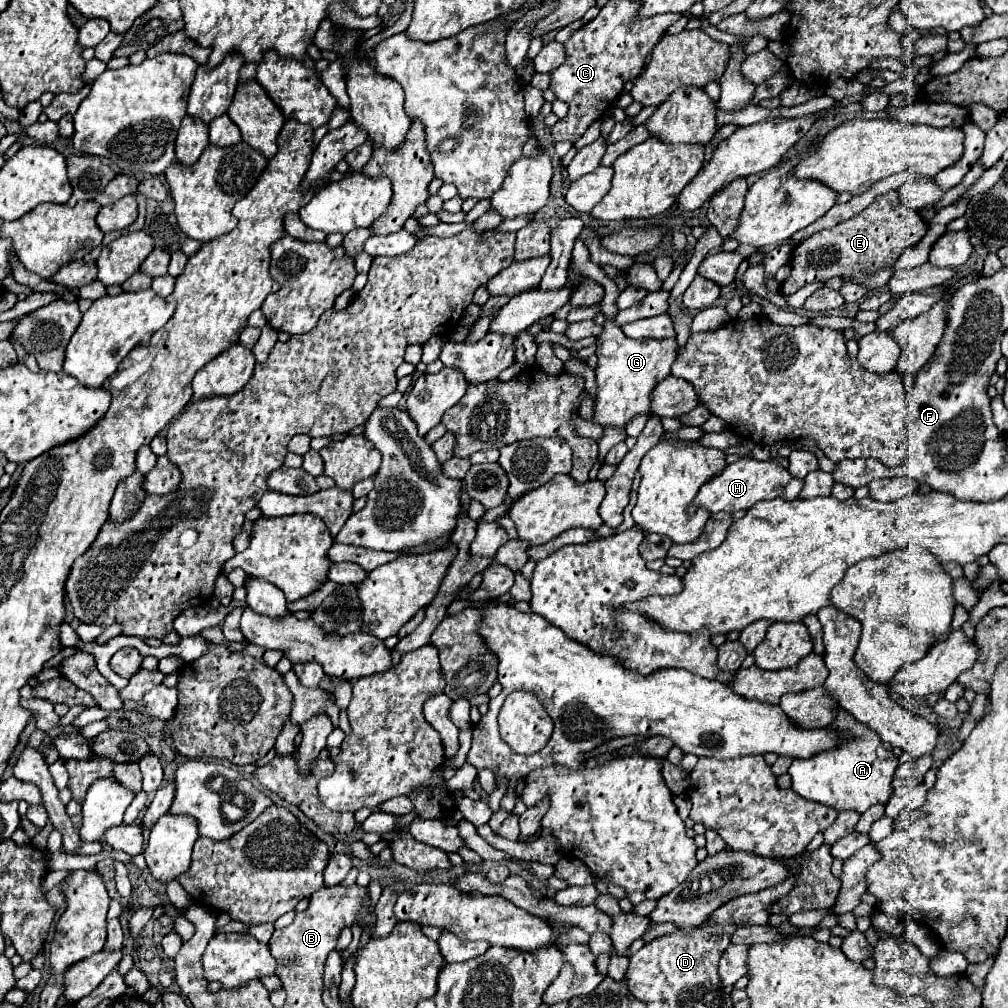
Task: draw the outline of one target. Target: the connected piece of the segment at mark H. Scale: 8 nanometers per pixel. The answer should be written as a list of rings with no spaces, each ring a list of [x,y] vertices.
[[[740,459],[732,465],[726,465],[726,469],[716,475],[712,481],[708,481],[700,493],[696,495],[696,503],[706,507],[712,515],[726,511],[726,513],[736,513],[740,509],[750,509],[752,505],[756,505],[758,501],[764,499],[776,499],[782,497],[786,501],[794,501],[798,497],[798,493],[802,491],[804,481],[792,477],[778,461],[768,459],[768,461],[756,461],[756,459]]]

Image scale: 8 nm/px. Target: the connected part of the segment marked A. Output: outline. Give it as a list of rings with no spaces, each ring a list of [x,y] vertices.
[[[844,709],[838,711],[838,719],[832,727],[840,733],[840,745],[832,751],[814,755],[810,759],[796,759],[790,765],[792,789],[808,801],[830,805],[836,811],[864,813],[872,805],[886,805],[892,797],[892,777],[898,767],[898,759],[892,753],[892,745],[882,743],[878,733],[858,723]]]

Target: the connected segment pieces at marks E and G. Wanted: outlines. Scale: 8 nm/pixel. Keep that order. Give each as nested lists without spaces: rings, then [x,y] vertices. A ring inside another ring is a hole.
[[[896,191],[880,195],[856,217],[838,223],[832,229],[824,229],[798,245],[792,251],[792,271],[784,283],[780,283],[780,293],[788,297],[814,281],[828,281],[832,277],[846,277],[854,273],[876,273],[892,267],[908,247],[916,245],[926,235],[926,231],[928,223],[918,211],[904,211]]]
[[[576,239],[574,251],[572,251],[572,259],[570,259],[570,267],[574,273],[582,273],[588,275],[590,279],[594,279],[596,283],[600,283],[606,289],[606,295],[600,303],[602,315],[606,317],[604,321],[604,329],[598,335],[598,349],[596,349],[596,357],[598,357],[598,367],[596,367],[596,383],[598,383],[598,399],[594,403],[594,423],[600,423],[602,427],[612,425],[612,427],[626,427],[632,417],[636,417],[638,413],[650,413],[650,395],[654,391],[654,387],[666,379],[670,375],[670,367],[676,361],[676,337],[668,337],[668,339],[628,339],[622,329],[614,323],[614,317],[618,313],[616,307],[616,299],[618,299],[618,287],[616,283],[606,277],[606,273],[590,261],[590,253],[586,249],[586,245]]]

